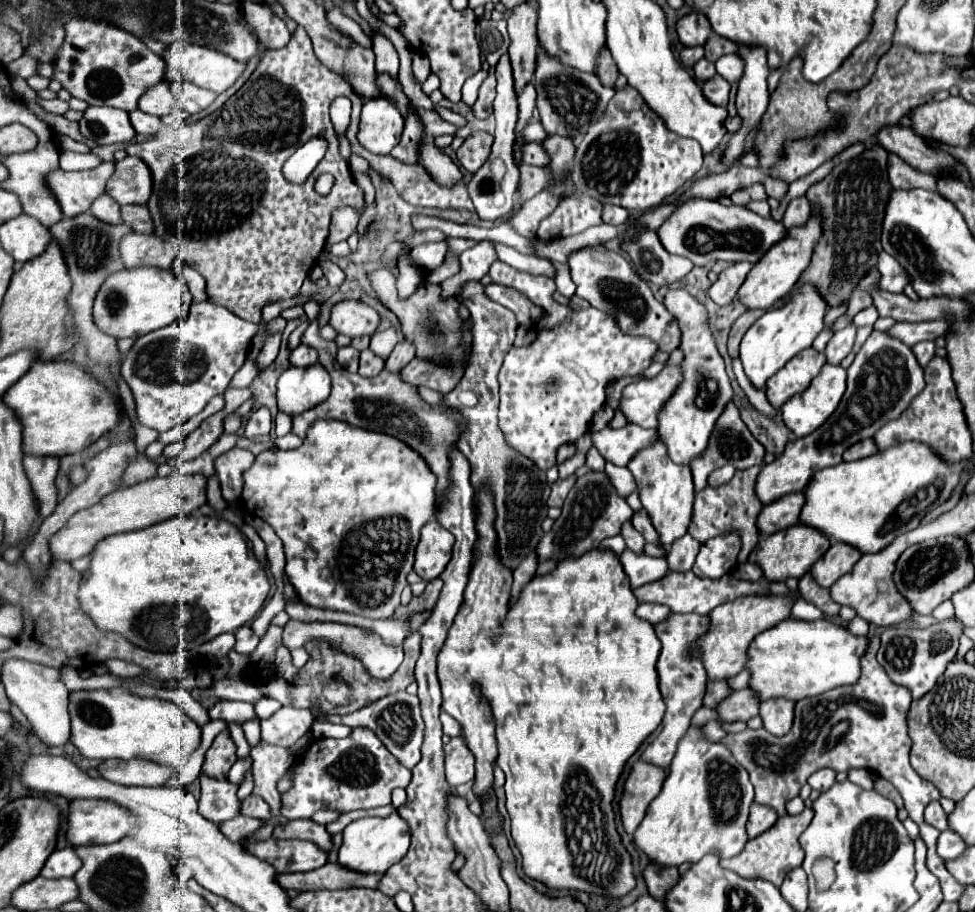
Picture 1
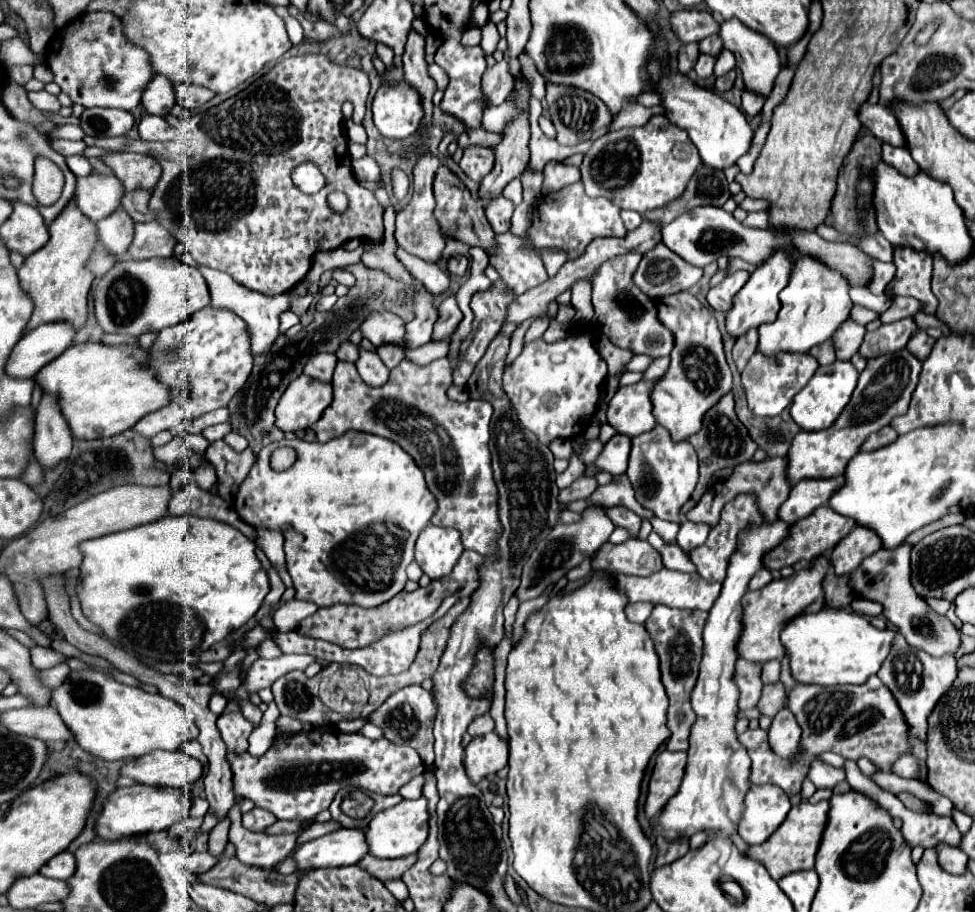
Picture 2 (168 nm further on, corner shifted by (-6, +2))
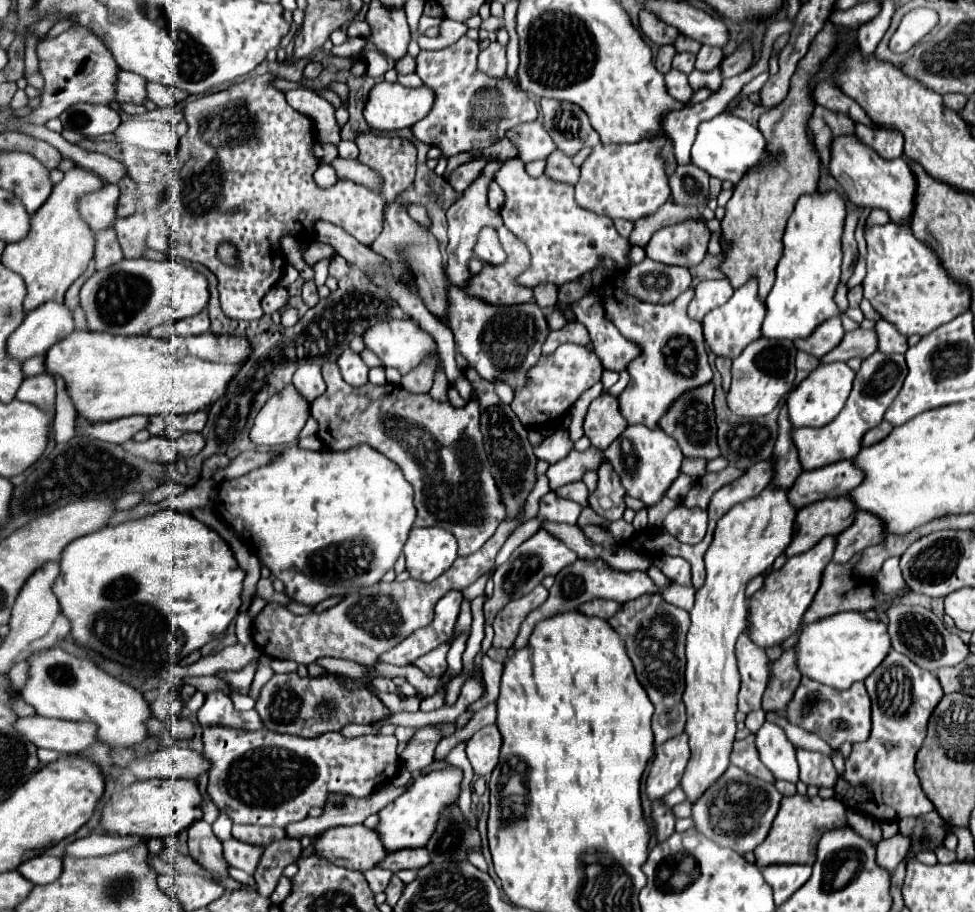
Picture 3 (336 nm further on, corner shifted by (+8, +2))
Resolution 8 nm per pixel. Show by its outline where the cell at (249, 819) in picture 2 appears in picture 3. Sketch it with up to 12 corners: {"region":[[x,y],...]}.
{"region":[[234,825],[232,837],[266,847],[284,839],[278,827]]}

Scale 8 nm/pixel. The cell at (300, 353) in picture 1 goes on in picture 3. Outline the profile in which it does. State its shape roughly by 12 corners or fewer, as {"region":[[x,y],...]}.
{"region":[[302,365],[292,383],[308,403],[326,391],[318,365]]}

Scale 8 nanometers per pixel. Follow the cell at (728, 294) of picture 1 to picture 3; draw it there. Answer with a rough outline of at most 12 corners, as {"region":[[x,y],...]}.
{"region":[[726,279],[702,281],[694,289],[688,317],[702,321],[724,305],[734,289]]}

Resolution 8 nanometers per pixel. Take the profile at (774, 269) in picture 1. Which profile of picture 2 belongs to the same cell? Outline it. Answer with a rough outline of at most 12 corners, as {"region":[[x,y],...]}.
{"region":[[776,251],[750,275],[726,315],[728,333],[770,323],[794,257]]}

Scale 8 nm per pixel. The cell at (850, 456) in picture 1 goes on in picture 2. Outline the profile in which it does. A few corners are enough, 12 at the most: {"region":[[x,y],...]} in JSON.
{"region":[[892,427],[872,433],[860,451],[876,451],[896,441]]}

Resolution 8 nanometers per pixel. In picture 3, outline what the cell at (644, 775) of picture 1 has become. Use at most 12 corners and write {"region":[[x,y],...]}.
{"region":[[686,733],[656,747],[646,779],[650,801],[680,785],[690,747]]}

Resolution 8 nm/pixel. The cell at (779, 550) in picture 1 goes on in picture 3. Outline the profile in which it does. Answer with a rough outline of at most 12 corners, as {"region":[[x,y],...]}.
{"region":[[848,497],[798,511],[786,557],[838,535],[856,517]]}

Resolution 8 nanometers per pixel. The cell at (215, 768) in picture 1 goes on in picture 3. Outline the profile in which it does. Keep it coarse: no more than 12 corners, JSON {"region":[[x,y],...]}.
{"region":[[216,689],[198,711],[200,725],[262,729],[258,715],[242,715]]}

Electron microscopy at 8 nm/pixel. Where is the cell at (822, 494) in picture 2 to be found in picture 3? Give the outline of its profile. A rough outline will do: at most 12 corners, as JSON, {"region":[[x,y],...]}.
{"region":[[850,461],[802,473],[788,491],[798,509],[844,497],[864,481]]}

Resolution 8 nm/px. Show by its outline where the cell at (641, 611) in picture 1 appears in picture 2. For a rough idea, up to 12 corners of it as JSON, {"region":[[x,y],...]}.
{"region":[[630,603],[626,615],[634,623],[646,623],[654,605]]}

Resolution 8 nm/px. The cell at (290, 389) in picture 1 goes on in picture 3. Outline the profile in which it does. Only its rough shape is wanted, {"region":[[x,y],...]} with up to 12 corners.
{"region":[[288,385],[260,409],[250,441],[298,441],[310,405]]}

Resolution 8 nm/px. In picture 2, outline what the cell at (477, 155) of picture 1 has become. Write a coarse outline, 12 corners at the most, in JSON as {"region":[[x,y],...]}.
{"region":[[468,145],[460,159],[462,171],[472,181],[492,171],[494,151]]}

